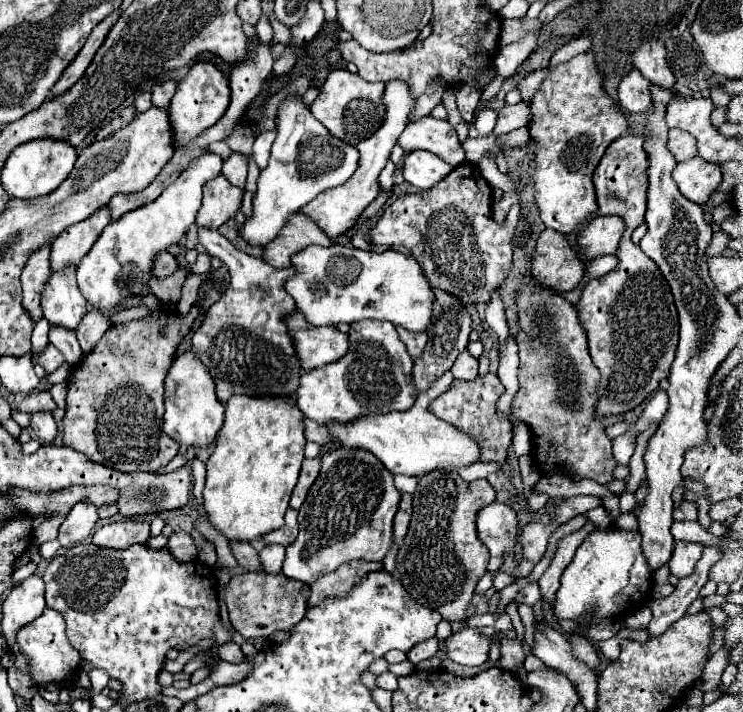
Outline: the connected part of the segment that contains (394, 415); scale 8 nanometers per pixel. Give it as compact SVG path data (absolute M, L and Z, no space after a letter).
M447 371L439 381L435 381L427 393L419 395L415 405L409 411L391 411L387 415L369 415L369 417L361 417L353 423L347 425L339 425L339 423L331 423L329 433L333 439L333 447L361 447L371 451L393 475L425 475L429 471L435 469L443 469L443 467L469 467L473 463L479 461L481 457L481 449L475 443L475 439L463 431L459 431L457 427L441 421L439 417L435 417L433 413L429 413L429 403L431 399L435 399L437 395L441 395L443 391L447 391L447 387L451 385L453 375Z

